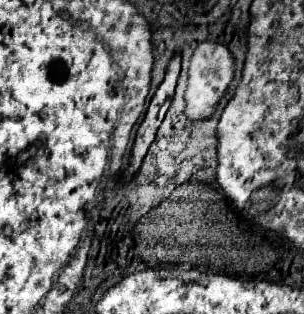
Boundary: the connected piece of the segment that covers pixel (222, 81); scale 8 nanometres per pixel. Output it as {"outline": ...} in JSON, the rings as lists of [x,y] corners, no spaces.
{"outline":[[[216,42],[198,44],[198,48],[192,54],[190,70],[188,70],[188,88],[186,88],[186,96],[184,96],[186,118],[190,122],[208,120],[214,114],[220,98],[226,94],[232,78],[234,78],[234,62],[232,62],[228,48],[224,44],[216,44]]]}

